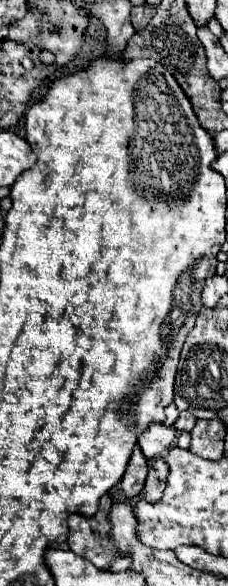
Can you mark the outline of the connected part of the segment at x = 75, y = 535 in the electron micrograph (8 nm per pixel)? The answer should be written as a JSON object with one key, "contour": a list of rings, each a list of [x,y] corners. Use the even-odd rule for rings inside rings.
{"contour":[[[79,513],[69,517],[69,549],[89,559],[97,569],[107,569],[109,563],[119,557],[109,541],[109,523],[105,513],[83,517]]]}

